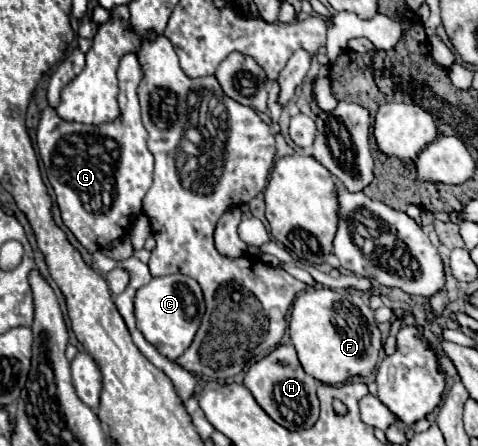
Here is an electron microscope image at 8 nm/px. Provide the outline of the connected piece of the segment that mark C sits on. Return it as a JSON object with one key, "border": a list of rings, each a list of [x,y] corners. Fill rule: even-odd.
{"border":[[[166,275],[154,277],[148,285],[140,287],[134,297],[136,307],[136,325],[150,345],[156,347],[166,359],[178,359],[194,341],[196,331],[204,315],[204,293],[200,285],[186,275]]]}

